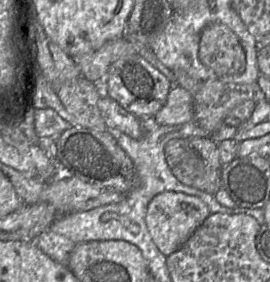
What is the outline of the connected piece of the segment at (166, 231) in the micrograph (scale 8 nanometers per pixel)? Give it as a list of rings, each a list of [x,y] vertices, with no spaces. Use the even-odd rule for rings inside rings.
[[[168,191],[156,195],[150,201],[145,221],[153,242],[167,257],[177,251],[210,214],[207,204],[198,197]]]

